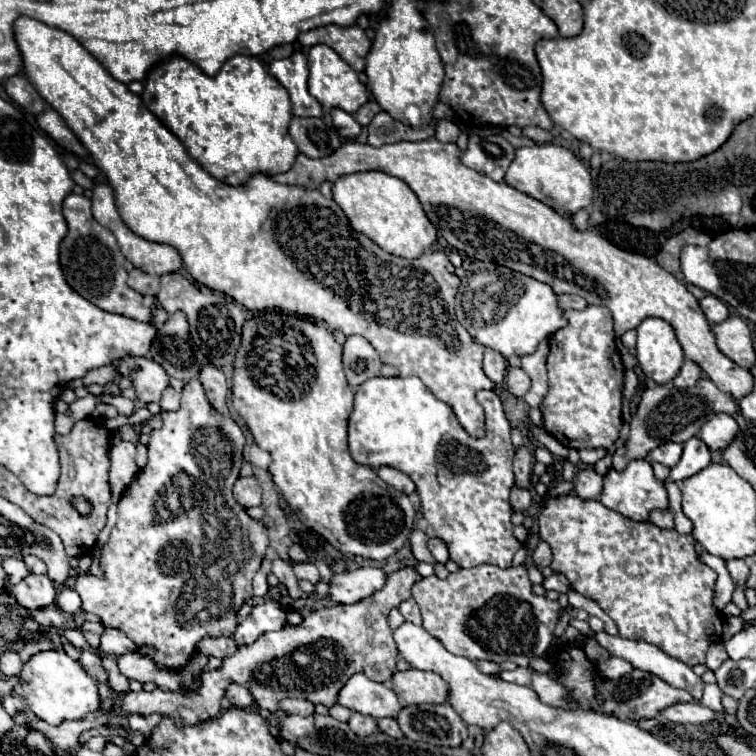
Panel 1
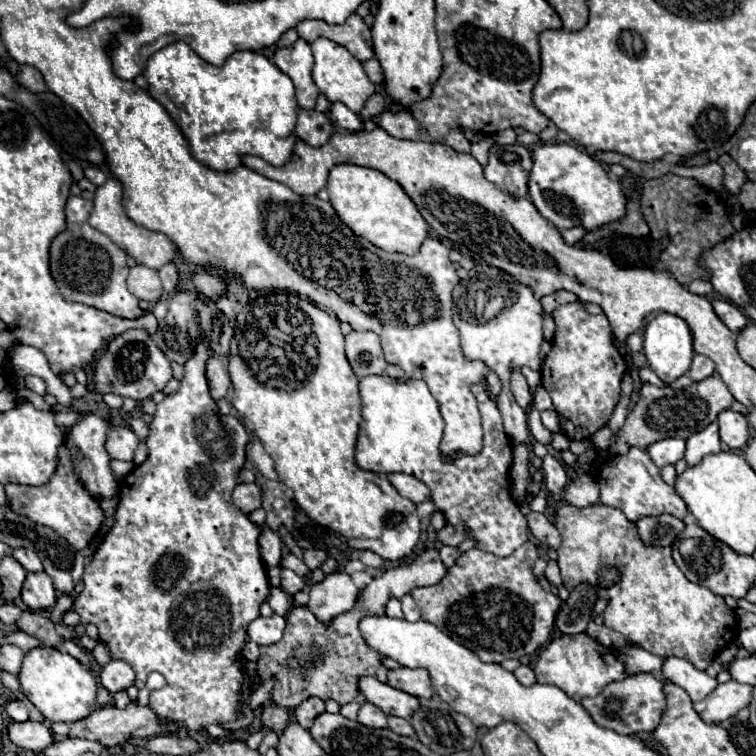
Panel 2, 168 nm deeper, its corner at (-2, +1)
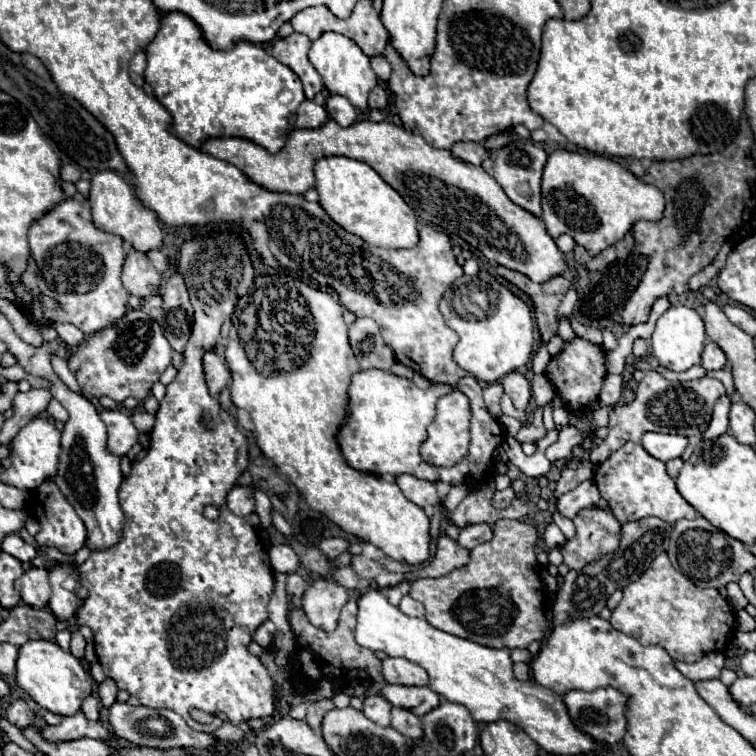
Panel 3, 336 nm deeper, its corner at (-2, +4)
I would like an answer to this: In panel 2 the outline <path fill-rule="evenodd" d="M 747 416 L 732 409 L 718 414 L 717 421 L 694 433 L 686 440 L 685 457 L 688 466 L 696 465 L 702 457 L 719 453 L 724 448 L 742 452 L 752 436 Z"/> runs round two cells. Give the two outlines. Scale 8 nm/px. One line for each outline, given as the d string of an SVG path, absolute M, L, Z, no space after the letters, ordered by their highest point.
M725 409L725 411L718 414L717 421L720 440L723 441L724 447L742 452L753 433L747 416L739 412L736 413L732 409Z
M714 421L686 440L686 452L683 458L686 459L688 466L693 466L698 464L705 455L719 453L724 448L723 441L720 440L718 421Z

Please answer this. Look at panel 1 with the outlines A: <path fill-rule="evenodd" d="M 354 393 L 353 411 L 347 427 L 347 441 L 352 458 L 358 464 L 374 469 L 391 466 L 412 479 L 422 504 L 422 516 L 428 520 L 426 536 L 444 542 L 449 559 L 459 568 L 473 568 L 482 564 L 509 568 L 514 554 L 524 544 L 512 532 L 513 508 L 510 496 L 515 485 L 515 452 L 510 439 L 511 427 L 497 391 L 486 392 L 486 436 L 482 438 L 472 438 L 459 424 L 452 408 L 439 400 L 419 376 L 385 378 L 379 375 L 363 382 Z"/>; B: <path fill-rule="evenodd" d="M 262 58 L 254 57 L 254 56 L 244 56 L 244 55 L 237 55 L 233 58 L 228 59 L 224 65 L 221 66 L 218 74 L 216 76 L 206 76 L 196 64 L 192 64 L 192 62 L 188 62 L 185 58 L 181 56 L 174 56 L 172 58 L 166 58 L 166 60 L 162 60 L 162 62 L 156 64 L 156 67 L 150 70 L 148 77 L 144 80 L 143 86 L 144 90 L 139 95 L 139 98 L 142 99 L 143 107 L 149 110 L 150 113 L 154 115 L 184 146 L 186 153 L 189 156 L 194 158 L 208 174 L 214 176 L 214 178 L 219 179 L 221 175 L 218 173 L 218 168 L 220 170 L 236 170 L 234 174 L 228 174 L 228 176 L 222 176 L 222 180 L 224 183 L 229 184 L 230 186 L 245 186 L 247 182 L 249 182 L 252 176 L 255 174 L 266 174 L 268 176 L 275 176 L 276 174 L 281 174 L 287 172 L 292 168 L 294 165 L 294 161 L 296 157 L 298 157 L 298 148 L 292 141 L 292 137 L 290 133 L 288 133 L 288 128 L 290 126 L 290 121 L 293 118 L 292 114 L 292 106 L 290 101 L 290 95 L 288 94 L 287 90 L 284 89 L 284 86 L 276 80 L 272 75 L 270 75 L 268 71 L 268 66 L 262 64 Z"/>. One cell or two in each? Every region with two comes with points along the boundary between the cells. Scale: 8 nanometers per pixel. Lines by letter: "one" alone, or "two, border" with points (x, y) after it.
A: one
B: one

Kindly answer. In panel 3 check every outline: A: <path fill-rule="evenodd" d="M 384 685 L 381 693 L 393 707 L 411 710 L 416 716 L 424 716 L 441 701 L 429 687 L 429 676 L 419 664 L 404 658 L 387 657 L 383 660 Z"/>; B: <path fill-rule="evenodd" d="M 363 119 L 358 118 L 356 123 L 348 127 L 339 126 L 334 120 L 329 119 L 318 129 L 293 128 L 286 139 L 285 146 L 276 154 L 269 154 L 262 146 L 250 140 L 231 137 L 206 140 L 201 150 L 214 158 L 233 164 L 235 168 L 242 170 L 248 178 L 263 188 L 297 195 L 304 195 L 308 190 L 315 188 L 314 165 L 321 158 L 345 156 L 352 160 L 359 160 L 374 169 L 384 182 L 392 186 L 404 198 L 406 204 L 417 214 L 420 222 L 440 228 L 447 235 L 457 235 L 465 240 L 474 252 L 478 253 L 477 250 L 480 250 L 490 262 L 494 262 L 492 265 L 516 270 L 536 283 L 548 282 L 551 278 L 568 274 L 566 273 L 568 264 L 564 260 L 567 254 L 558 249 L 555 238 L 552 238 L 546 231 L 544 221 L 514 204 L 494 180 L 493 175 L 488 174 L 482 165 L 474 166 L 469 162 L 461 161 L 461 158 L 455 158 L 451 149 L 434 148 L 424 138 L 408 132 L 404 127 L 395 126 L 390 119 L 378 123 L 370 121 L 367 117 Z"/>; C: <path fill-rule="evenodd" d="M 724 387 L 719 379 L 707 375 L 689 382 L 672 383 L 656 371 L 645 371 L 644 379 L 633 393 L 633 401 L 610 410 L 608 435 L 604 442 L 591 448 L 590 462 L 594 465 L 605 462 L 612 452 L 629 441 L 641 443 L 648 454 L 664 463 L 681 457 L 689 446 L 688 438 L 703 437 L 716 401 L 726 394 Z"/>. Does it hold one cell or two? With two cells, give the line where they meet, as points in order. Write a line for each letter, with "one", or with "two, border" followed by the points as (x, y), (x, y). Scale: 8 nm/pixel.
A: two, border (385, 683), (407, 685), (428, 686)
B: one
C: two, border (687, 438), (679, 434), (646, 431), (641, 436), (641, 442)

